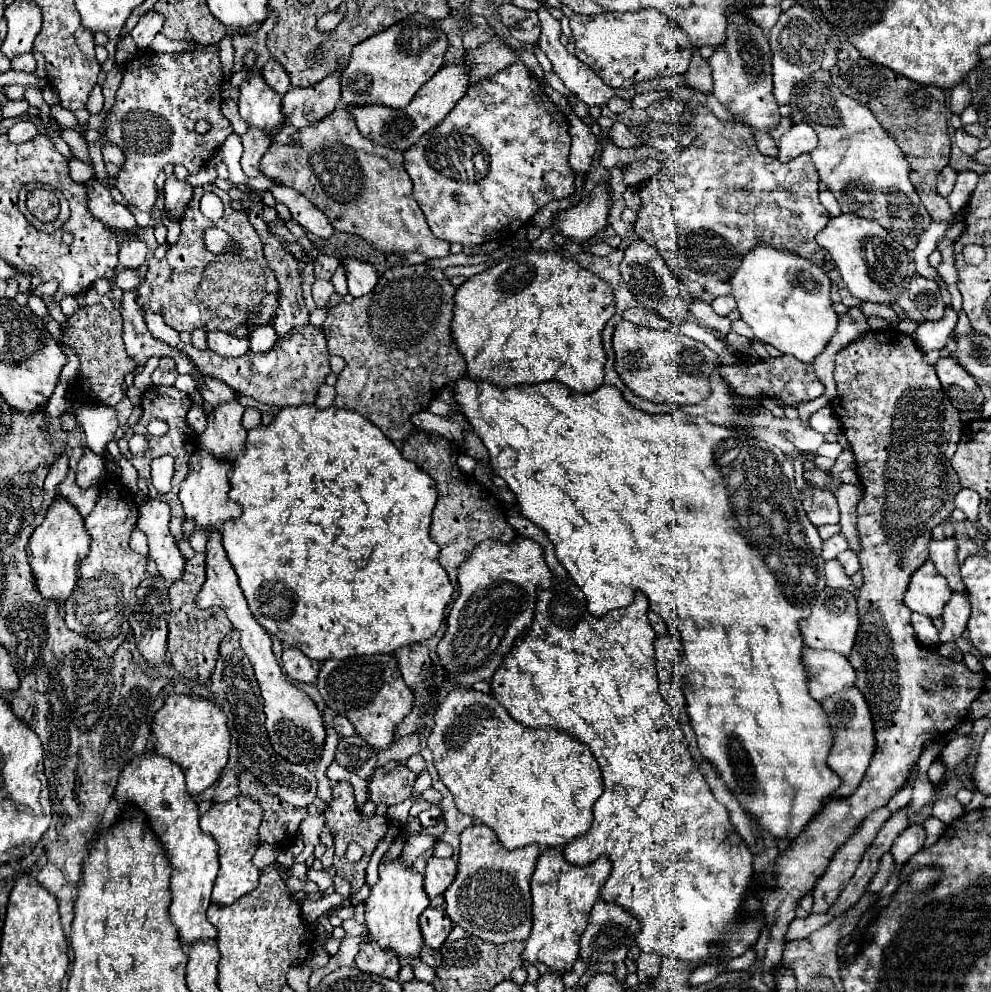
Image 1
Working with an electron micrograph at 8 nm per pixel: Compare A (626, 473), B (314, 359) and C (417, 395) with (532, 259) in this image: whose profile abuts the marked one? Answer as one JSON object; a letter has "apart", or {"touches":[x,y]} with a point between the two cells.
{"A":{"touches":[534,383]},"B":"apart","C":{"touches":[451,336]}}

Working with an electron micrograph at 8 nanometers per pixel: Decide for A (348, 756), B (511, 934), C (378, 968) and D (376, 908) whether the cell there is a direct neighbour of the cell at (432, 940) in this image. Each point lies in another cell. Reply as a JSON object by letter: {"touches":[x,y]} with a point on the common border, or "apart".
{"A":"apart","B":{"touches":[449,917]},"C":"apart","D":{"touches":[419,924]}}

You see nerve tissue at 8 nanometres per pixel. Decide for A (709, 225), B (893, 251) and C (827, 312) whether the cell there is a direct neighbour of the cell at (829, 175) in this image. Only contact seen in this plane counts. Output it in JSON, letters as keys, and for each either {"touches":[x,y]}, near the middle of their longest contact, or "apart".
{"A":{"touches":[814,166]},"B":{"touches":[881,227]},"C":"apart"}

